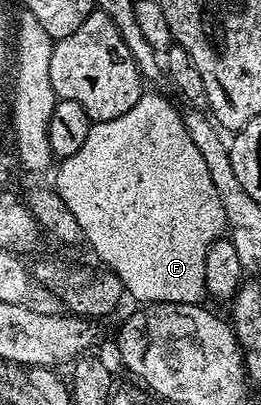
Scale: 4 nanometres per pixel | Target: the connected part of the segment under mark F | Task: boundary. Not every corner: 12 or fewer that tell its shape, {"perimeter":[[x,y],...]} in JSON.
{"perimeter":[[161,94],[93,122],[57,195],[138,303],[202,301],[225,213]]}

